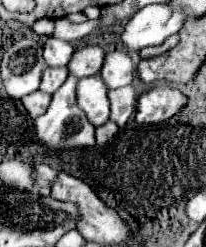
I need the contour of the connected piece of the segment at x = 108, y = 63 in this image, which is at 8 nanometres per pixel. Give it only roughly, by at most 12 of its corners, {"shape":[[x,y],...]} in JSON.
{"shape":[[126,49],[108,53],[100,77],[108,89],[130,85],[136,63]]}

